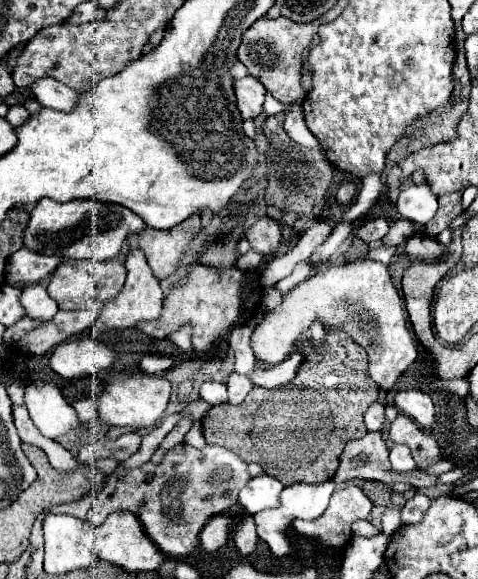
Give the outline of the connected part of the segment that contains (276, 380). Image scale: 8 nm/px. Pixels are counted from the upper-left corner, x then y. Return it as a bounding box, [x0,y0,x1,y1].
[250,353,304,389]

